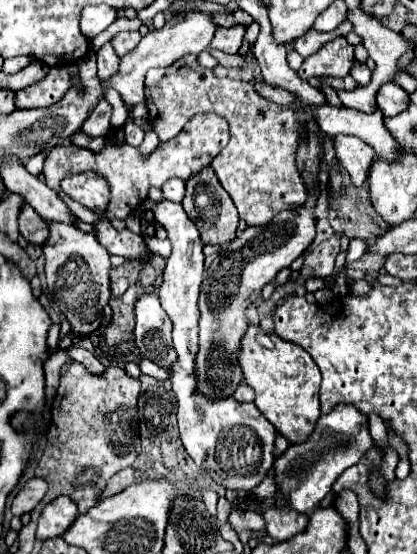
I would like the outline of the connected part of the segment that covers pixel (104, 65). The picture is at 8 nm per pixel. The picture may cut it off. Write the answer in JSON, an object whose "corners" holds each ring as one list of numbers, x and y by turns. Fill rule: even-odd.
{"corners":[[106,42,98,52,98,76,102,82,106,82,110,76,114,76,118,72,118,64,120,64,120,58,116,56,116,52,112,50,110,42]]}

